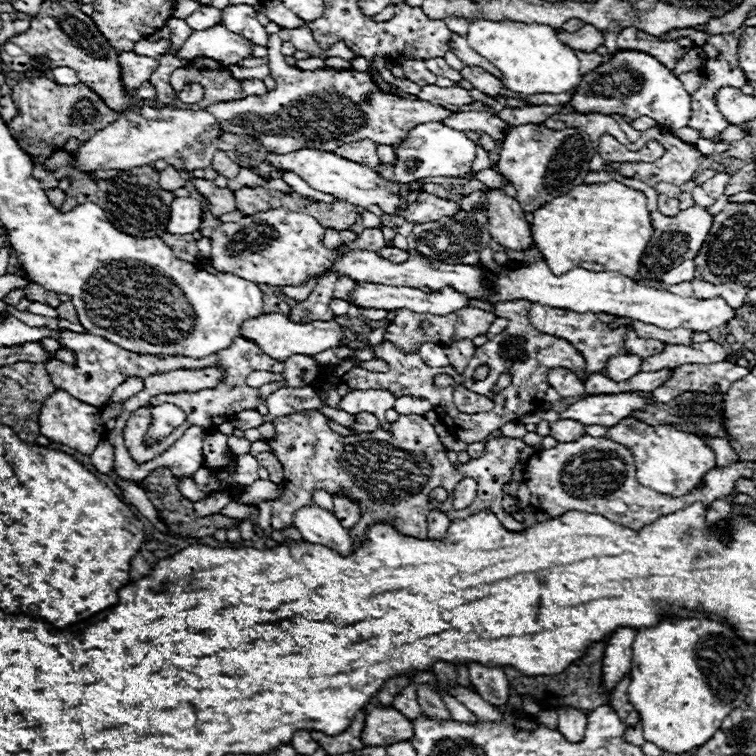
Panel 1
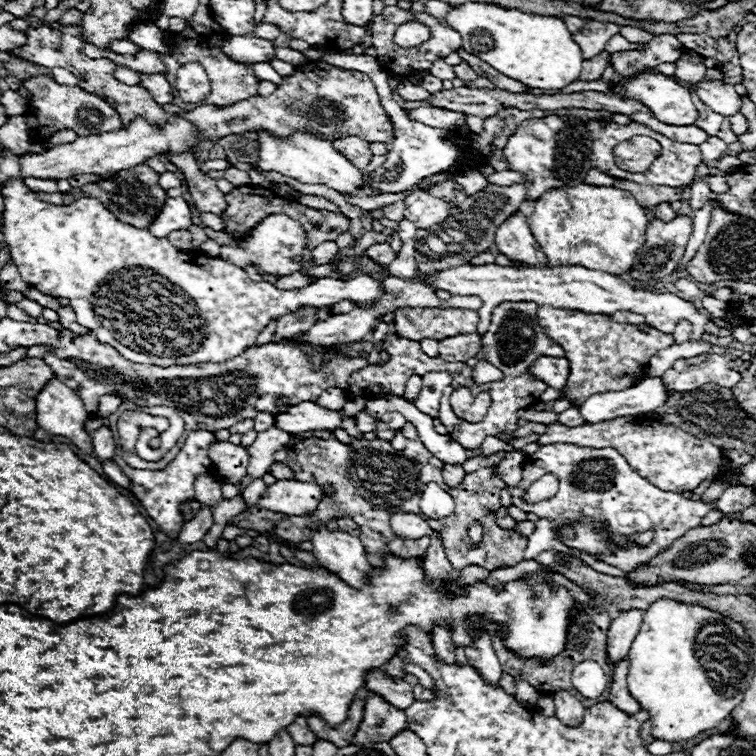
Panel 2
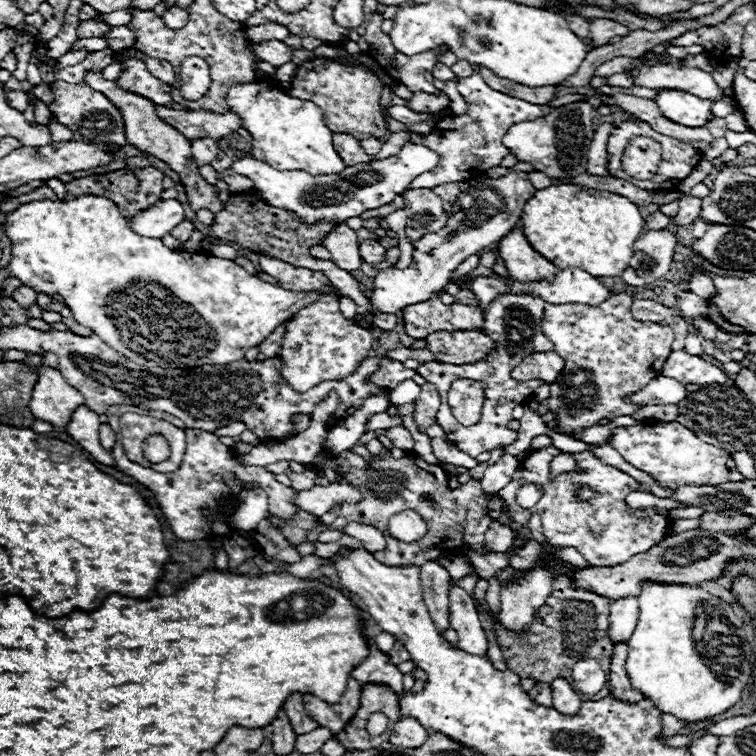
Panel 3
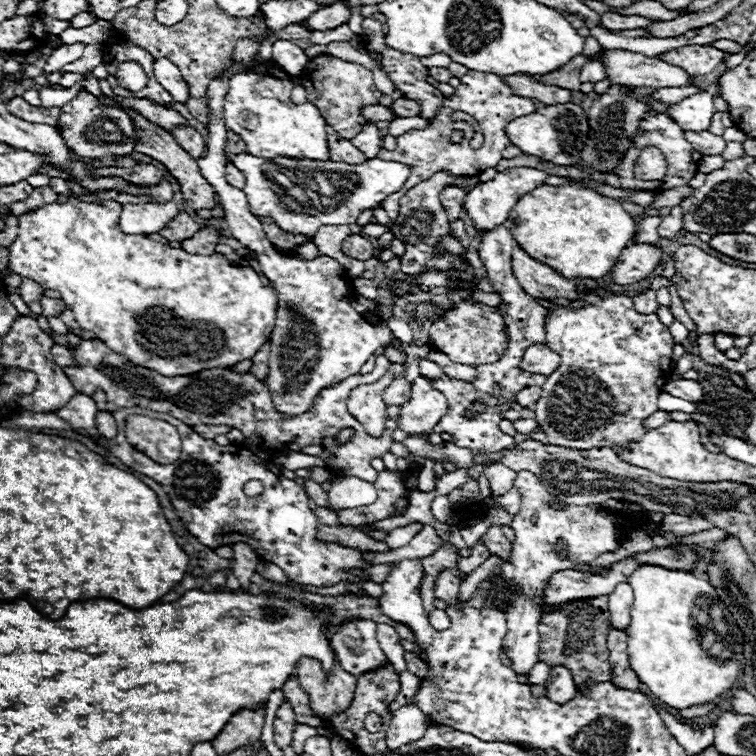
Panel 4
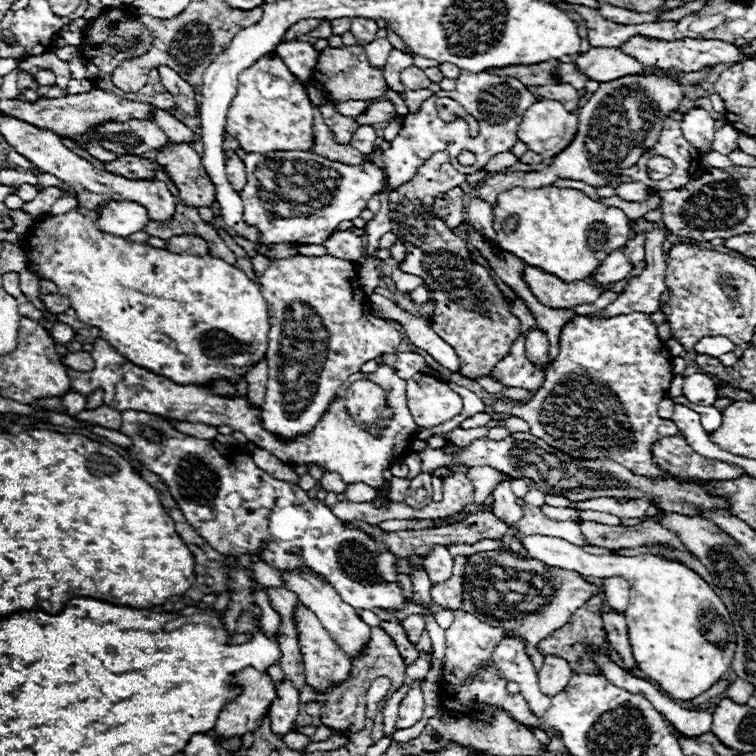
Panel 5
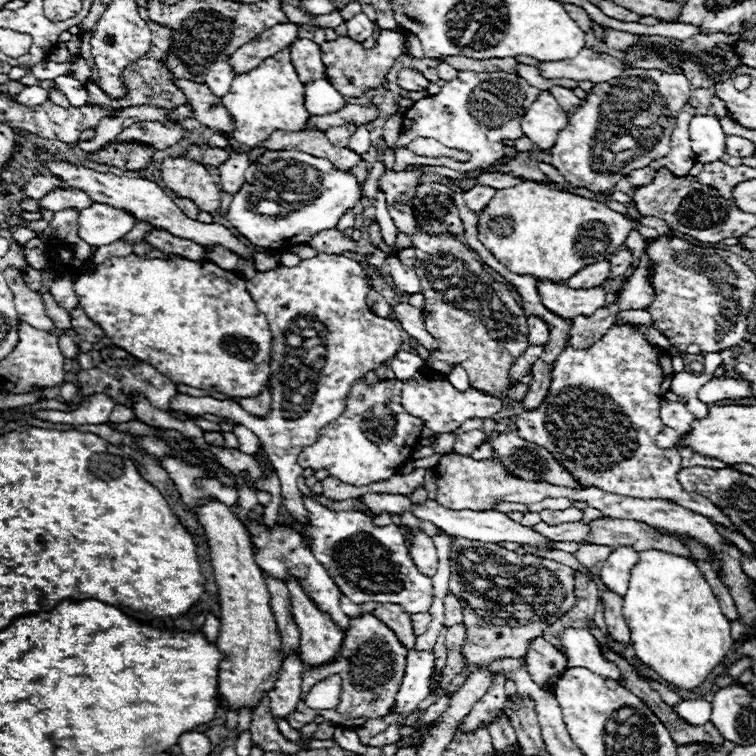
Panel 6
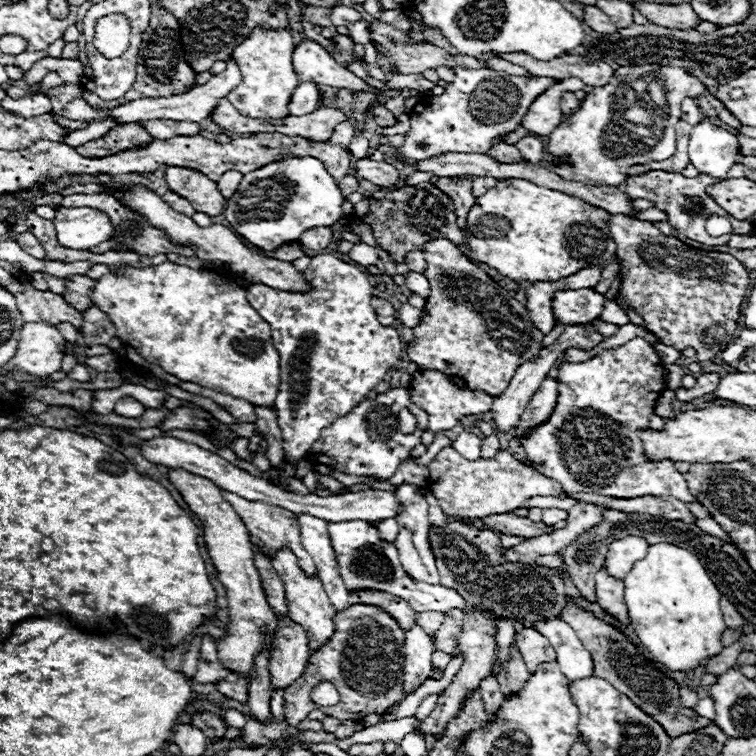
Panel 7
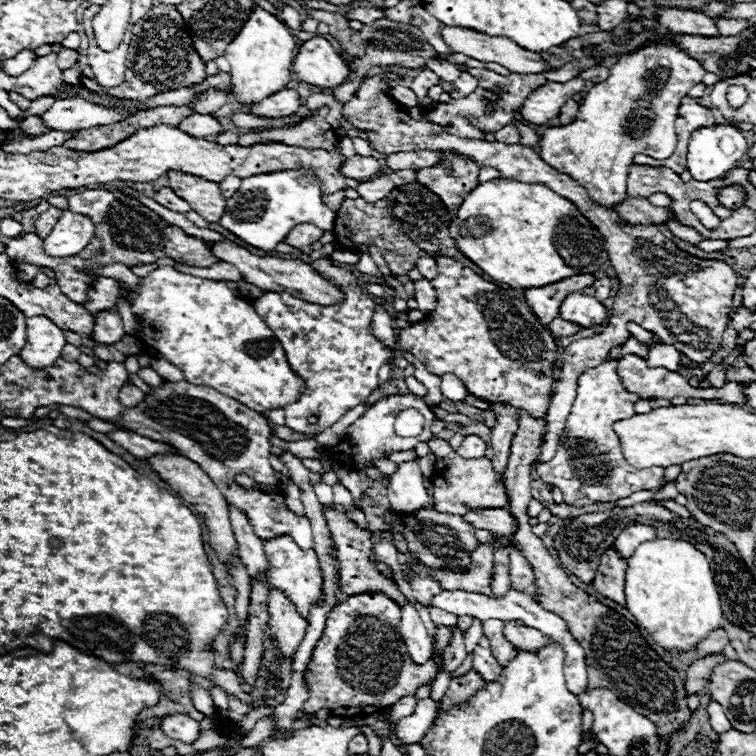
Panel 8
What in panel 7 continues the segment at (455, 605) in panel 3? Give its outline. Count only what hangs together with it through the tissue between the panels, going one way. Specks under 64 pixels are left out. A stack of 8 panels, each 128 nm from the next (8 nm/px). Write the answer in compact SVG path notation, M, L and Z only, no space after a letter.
M400 484L396 490L396 498L400 500L400 504L404 504L404 508L400 508L400 516L394 518L398 522L396 548L400 550L400 564L402 564L404 572L408 572L408 576L414 576L414 580L424 580L426 584L440 584L434 554L432 554L430 544L428 544L430 522L428 522L426 498L422 496L422 492L416 484Z

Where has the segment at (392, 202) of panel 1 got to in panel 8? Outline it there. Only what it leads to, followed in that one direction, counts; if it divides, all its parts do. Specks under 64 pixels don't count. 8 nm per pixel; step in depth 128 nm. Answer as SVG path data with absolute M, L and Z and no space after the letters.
M254 4L252 16L248 16L244 28L238 32L236 40L232 40L224 52L224 56L232 66L230 70L234 78L232 94L248 108L254 102L280 92L280 88L286 86L290 80L296 48L298 46L294 44L294 36L290 34L290 28L284 22L280 22L276 16L272 16L268 10Z

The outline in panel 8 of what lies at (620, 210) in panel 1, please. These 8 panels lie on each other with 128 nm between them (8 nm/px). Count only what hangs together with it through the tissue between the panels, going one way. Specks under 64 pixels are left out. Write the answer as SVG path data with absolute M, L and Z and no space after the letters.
M496 178L478 184L460 204L456 218L448 226L448 232L454 238L456 248L490 278L522 290L546 286L576 274L594 274L604 262L608 262L608 254L604 250L606 242L598 228L592 226L590 220L584 218L570 200L552 192L544 184L524 184L508 178Z

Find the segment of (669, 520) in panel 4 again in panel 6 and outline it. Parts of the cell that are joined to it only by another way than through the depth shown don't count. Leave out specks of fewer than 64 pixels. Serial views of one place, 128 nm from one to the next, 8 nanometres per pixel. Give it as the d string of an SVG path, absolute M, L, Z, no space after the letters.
M538 522L532 528L534 532L540 532L540 536L548 540L556 540L556 542L582 542L588 534L588 524L582 524L582 522L568 522L568 524L558 524L558 526Z

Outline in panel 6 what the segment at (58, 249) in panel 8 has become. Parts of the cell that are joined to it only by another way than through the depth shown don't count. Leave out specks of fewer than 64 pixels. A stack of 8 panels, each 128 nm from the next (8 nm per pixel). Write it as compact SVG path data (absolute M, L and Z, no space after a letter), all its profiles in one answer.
M94 204L78 214L78 238L90 246L106 246L134 228L136 218L124 210Z

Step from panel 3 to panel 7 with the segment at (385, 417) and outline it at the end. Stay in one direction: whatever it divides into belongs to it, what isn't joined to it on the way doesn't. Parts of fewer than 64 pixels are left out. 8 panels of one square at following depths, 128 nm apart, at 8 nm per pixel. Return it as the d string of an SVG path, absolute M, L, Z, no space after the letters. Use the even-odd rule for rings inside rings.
M632 338L624 346L604 350L588 362L562 362L558 372L558 404L550 420L538 426L526 440L524 452L532 464L540 464L536 468L544 476L562 484L564 492L600 492L602 496L614 498L638 498L638 496L676 496L678 500L690 502L696 500L682 478L680 472L674 470L674 462L650 462L644 458L642 440L638 438L638 428L648 426L648 418L654 410L656 398L664 392L664 366L656 356L654 348L644 338ZM418 370L412 376L412 384L410 384L410 394L412 394L412 402L418 404L422 410L428 412L430 416L430 430L432 432L442 432L442 430L450 430L458 424L458 420L462 416L472 416L472 414L484 414L490 410L492 406L492 398L486 392L478 392L478 390L458 390L450 384L448 376L436 370Z

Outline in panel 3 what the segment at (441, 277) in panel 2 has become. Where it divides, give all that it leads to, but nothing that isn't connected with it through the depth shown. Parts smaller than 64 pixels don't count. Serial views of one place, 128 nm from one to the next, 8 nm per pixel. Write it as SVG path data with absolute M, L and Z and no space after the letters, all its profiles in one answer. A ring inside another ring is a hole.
M564 268L554 282L520 284L512 280L510 292L532 292L550 304L590 304L596 306L610 296L610 290L580 268ZM478 276L478 278L472 278L468 282L468 288L480 300L482 310L486 310L486 306L492 302L492 298L496 298L498 294L502 294L502 292L508 290L508 286L500 278L494 278L494 276Z

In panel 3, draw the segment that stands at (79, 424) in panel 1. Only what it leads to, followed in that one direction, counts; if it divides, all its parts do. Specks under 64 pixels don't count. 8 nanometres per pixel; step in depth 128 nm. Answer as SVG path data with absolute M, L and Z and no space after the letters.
M26 352L26 358L22 360L24 364L28 364L28 368L36 368L40 376L30 400L32 414L54 424L56 428L66 428L74 408L84 404L84 398L64 380L64 376L60 376L56 368L44 366L42 358L44 356L40 356L38 352Z

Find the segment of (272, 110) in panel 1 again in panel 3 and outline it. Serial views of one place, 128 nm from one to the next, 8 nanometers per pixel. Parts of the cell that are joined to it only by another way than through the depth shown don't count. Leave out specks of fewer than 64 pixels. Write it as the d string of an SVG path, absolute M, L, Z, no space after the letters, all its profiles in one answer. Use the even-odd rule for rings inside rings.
M332 58L308 60L298 66L288 94L296 96L296 98L312 100L316 106L320 106L324 112L326 126L332 132L348 132L348 134L356 136L356 140L364 140L370 136L374 136L374 138L388 136L386 122L384 122L382 110L380 110L382 84L372 72L368 72L360 66L340 64ZM156 106L156 114L166 124L172 124L172 128L176 128L188 140L196 138L218 140L240 128L240 118L230 110L226 114L212 114L206 110L190 112L190 110L172 110L166 106Z

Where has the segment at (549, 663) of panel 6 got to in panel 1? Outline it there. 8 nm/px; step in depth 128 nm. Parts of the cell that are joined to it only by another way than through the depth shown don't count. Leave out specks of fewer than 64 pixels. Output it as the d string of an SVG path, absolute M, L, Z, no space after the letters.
M556 708L558 712L558 730L570 742L580 742L586 730L586 716L576 708Z

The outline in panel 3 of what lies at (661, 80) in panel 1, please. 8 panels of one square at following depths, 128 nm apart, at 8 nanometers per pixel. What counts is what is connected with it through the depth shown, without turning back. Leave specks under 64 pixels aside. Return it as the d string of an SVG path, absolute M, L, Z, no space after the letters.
M660 90L654 102L668 120L688 128L706 126L712 110L712 100L700 100L698 96L682 90Z

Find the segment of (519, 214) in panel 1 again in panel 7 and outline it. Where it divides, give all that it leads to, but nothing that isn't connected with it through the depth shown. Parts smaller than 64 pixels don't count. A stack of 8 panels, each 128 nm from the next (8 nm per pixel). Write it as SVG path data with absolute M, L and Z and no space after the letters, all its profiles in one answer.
M560 290L552 298L554 318L562 324L588 324L600 318L604 296L594 290Z

